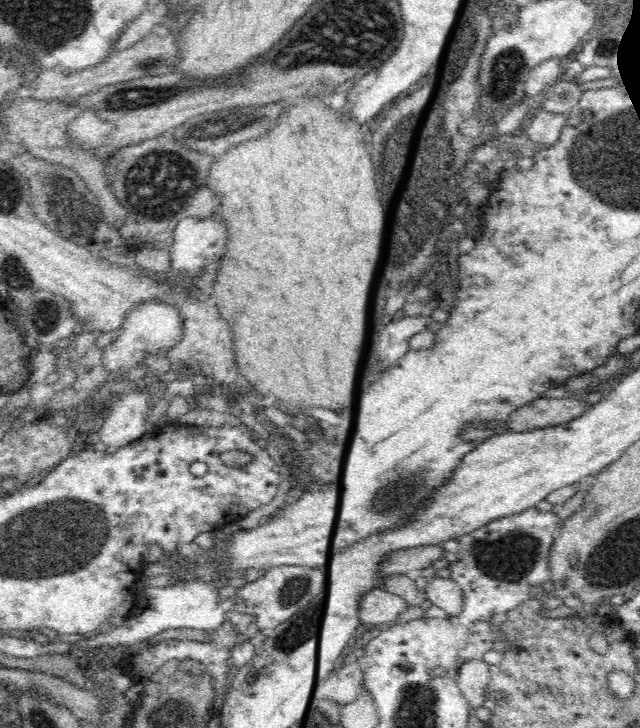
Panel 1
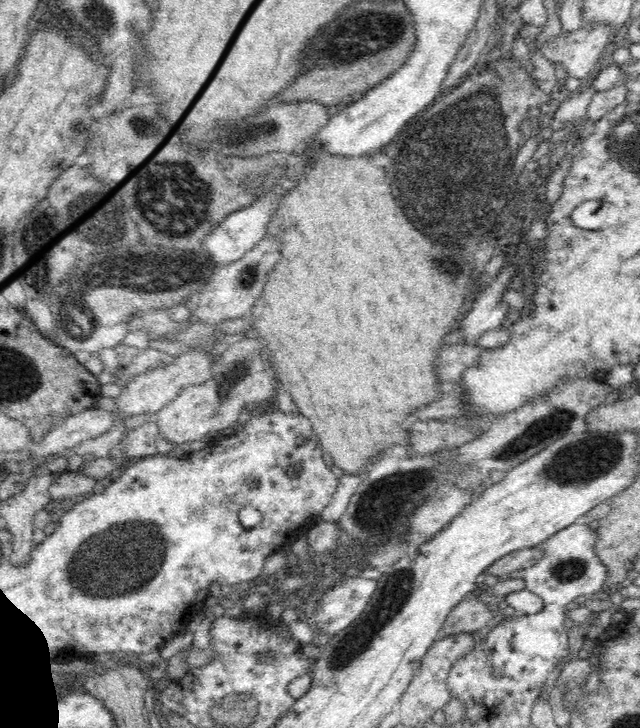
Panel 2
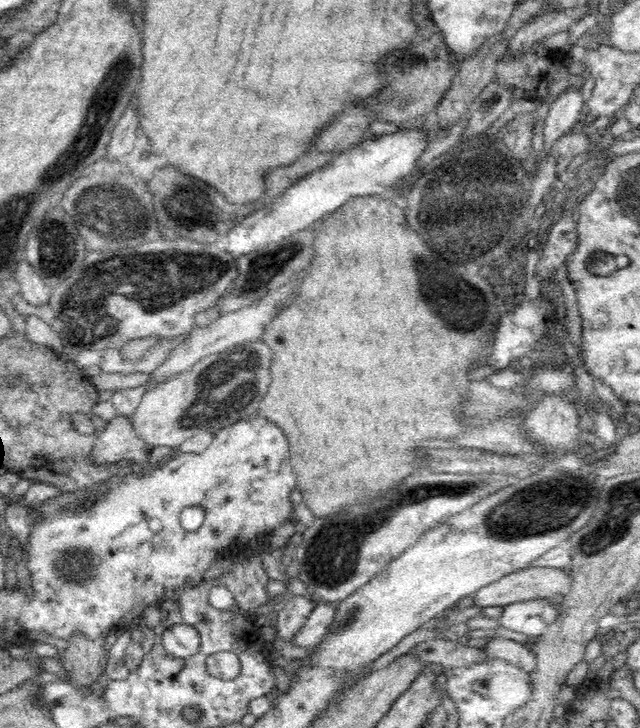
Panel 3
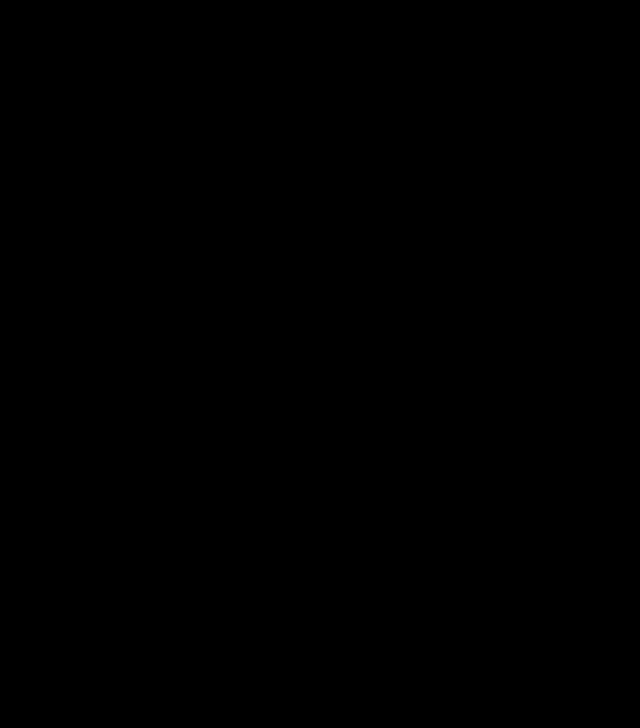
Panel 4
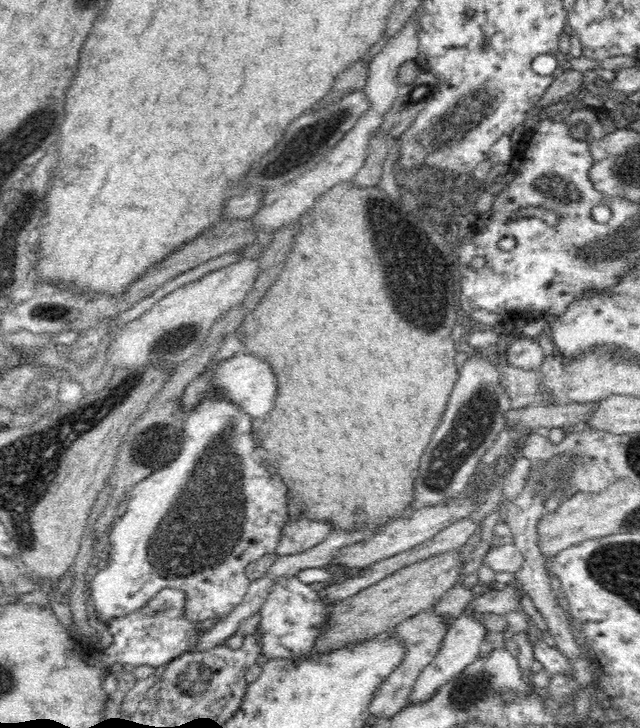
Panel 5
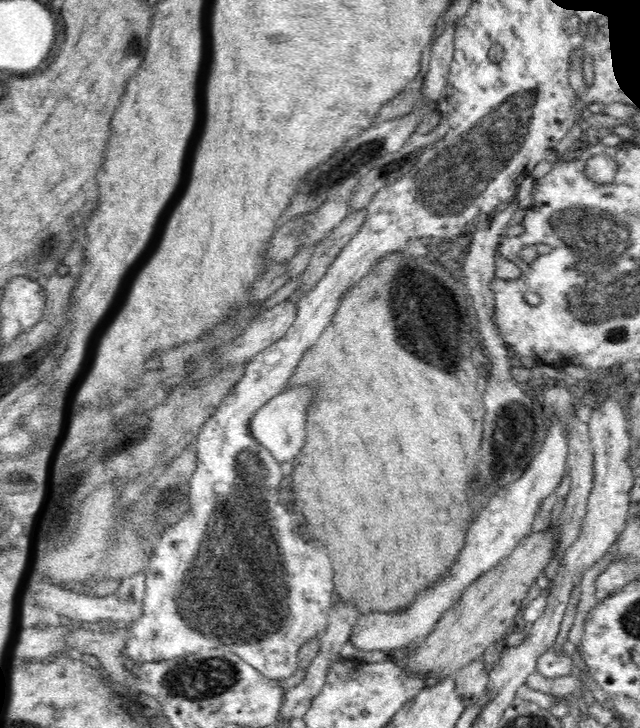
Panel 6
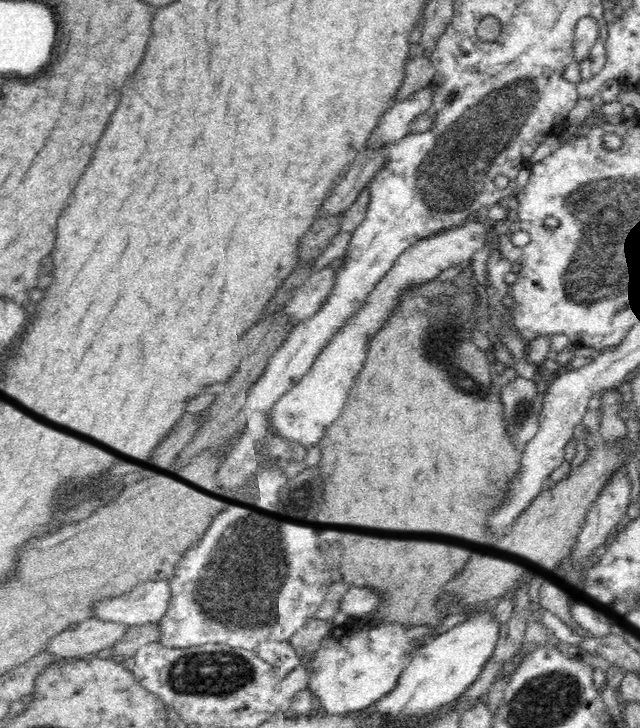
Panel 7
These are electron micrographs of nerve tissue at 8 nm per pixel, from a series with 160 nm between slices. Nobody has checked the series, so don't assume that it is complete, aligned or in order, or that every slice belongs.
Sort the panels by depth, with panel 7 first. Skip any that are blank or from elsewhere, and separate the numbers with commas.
7, 6, 5, 3, 2, 1

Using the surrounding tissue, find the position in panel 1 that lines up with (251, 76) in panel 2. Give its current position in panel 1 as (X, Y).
(255, 66)

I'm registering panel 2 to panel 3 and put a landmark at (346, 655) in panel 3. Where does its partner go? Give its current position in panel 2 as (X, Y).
(403, 621)

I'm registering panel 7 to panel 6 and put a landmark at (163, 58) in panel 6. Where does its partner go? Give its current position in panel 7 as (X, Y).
(154, 67)

